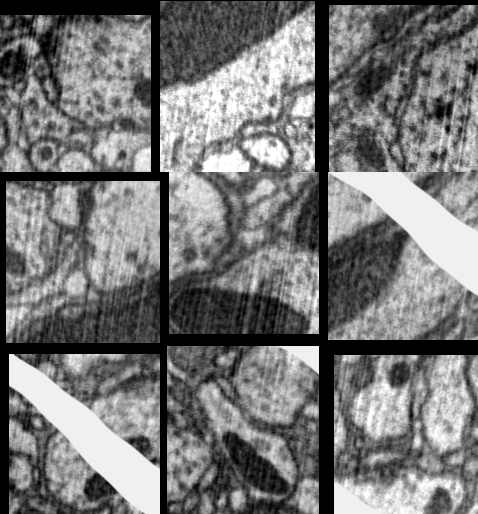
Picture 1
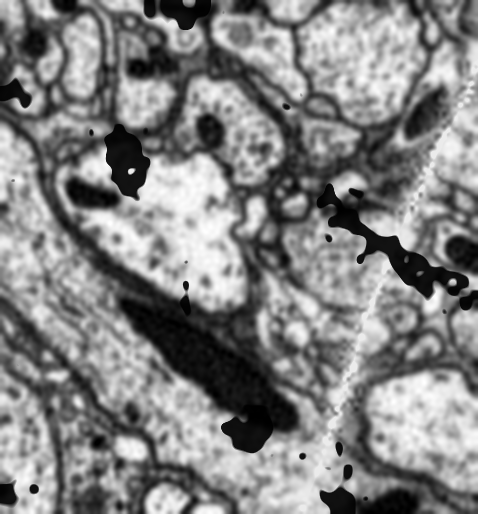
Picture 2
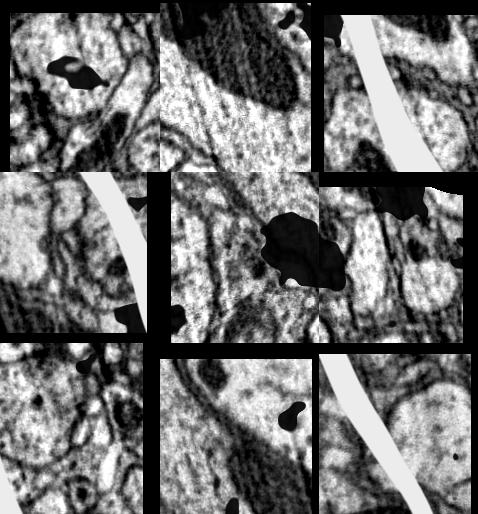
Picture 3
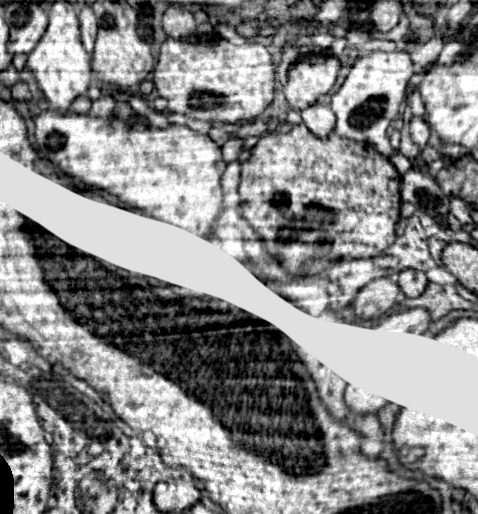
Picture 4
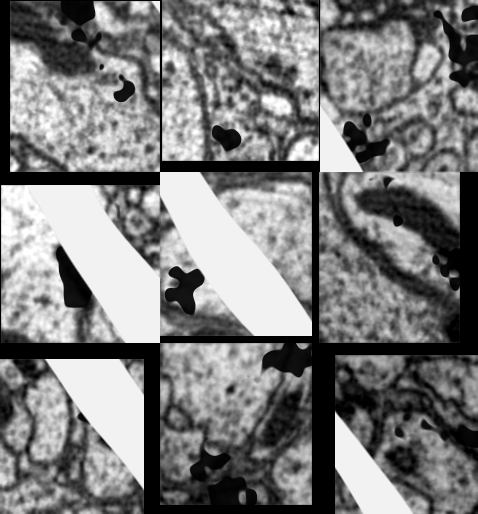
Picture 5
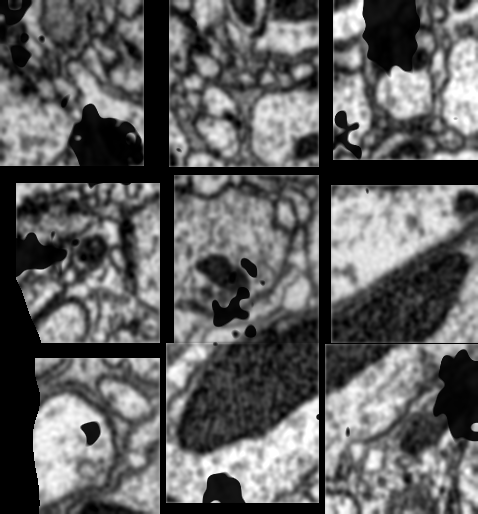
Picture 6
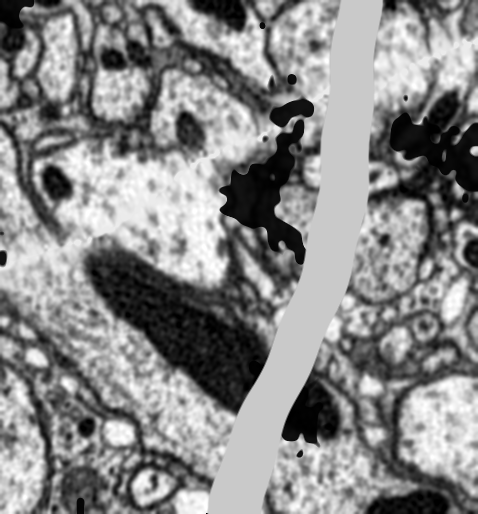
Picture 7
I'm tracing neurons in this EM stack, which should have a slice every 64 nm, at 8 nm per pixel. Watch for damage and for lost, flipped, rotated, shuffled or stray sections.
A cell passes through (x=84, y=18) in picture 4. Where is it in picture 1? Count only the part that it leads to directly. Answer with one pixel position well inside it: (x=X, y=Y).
(x=418, y=388)

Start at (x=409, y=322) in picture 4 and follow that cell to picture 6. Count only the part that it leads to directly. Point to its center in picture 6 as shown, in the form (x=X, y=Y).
(x=129, y=403)

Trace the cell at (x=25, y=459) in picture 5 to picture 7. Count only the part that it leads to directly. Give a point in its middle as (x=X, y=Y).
(x=30, y=90)

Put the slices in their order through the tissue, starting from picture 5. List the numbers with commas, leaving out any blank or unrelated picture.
5, 2, 7, 3, 1, 6, 4

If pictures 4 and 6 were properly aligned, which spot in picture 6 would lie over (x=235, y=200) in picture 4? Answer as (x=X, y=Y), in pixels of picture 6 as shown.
(x=298, y=257)

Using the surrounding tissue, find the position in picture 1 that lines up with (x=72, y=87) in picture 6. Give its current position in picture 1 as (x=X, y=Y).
(x=207, y=417)

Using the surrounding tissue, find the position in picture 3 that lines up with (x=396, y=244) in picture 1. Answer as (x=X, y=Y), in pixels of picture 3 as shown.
(x=217, y=436)

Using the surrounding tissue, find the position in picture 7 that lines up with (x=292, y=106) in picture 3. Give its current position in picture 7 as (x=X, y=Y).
(x=341, y=439)

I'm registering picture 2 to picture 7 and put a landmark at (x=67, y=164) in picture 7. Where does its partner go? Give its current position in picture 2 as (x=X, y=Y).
(x=87, y=170)

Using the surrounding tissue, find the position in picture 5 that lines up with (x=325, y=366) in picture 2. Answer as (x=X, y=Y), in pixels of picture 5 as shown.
(x=155, y=32)

